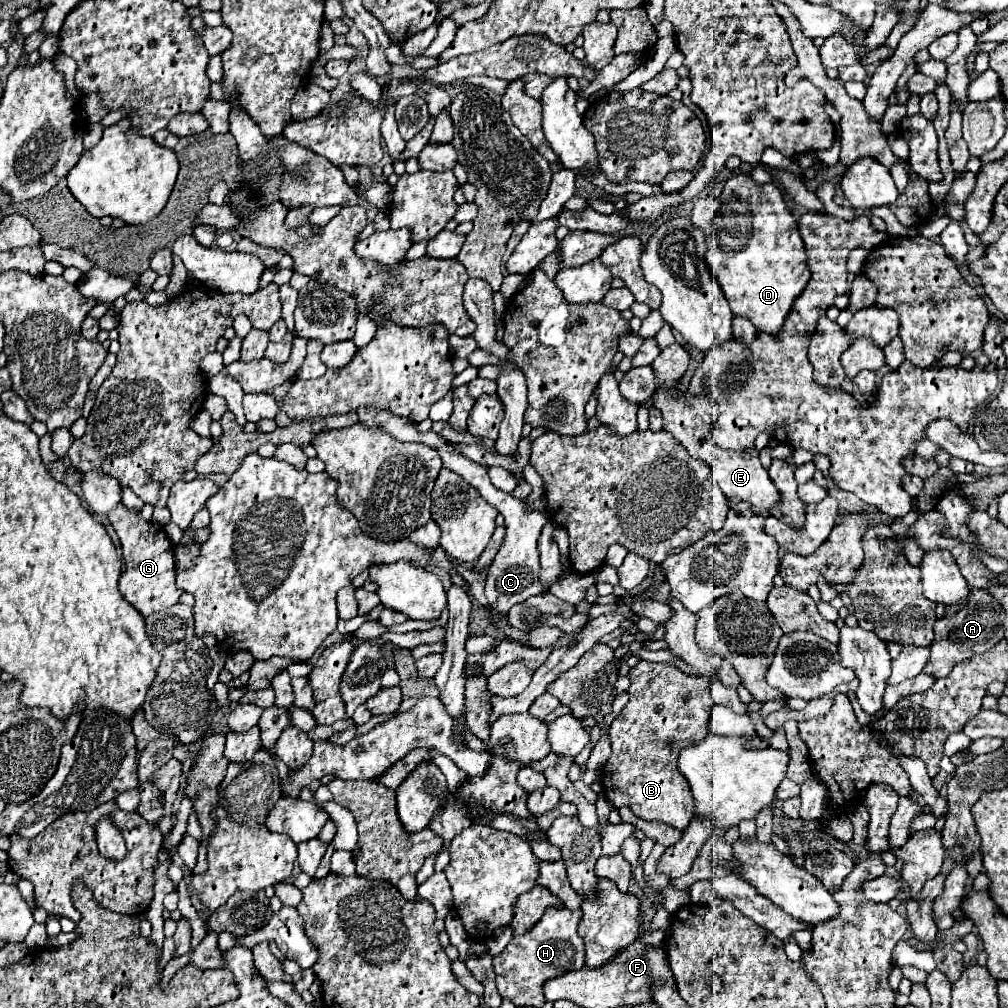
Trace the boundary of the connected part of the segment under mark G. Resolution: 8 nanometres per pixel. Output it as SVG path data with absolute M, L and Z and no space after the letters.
M124 505L110 511L110 523L118 533L122 543L122 559L126 563L126 571L120 577L120 593L124 599L142 615L148 617L150 613L162 611L178 603L182 591L174 583L174 545L166 537L164 529L144 521L142 515L134 509L126 509Z

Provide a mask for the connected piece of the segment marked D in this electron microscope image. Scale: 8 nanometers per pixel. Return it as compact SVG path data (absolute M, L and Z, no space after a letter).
M734 175L726 181L720 199L706 197L694 203L690 221L706 235L708 267L718 279L734 315L750 319L758 331L776 335L782 329L782 323L786 321L786 315L790 313L794 299L798 299L798 295L804 291L810 279L804 243L798 233L798 223L790 213L788 205L784 203L782 189L776 183L760 185L750 175Z

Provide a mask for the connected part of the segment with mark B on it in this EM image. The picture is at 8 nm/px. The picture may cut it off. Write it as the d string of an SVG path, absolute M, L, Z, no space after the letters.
M640 661L628 677L630 699L610 725L612 753L600 771L606 799L616 807L628 805L634 815L646 821L664 821L684 831L692 819L694 799L686 777L678 769L678 753L700 743L708 733L710 681L690 677L674 665L650 661Z

